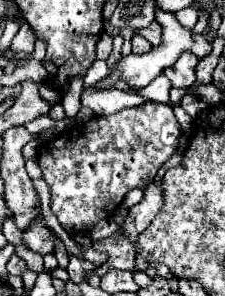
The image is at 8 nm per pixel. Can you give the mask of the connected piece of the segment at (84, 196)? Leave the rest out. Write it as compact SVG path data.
M147 102L137 108L125 108L111 116L95 116L87 124L83 124L81 130L75 130L75 135L73 130L69 130L44 143L37 160L43 170L45 182L49 184L51 210L57 216L59 224L69 234L75 234L89 232L99 220L109 220L129 190L145 188L147 182L155 178L157 170L173 156L181 134L183 130L169 106Z

